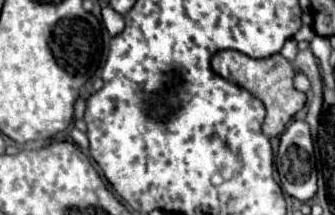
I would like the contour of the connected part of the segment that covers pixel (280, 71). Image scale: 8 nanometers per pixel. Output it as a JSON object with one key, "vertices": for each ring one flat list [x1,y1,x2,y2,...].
{"vertices":[[218,51,214,57,212,57,212,69,232,81,240,87,244,87,246,91,250,91,252,95,256,95,264,107,266,107,266,119,264,119,264,125,262,125,262,131,268,135,268,137,276,137,280,135,288,121,304,107,306,103,306,95,296,91,294,85,292,85,292,79,294,79,294,69,292,65,280,55,272,55,272,57,266,57,266,59,252,59,240,51]]}

